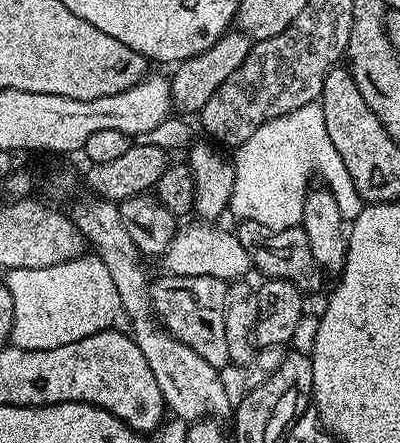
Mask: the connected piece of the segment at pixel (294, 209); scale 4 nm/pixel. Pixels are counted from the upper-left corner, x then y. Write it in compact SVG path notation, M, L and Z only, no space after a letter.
M319 102L294 109L283 118L266 121L256 131L256 171L264 171L264 221L261 228L284 231L287 227L300 226L302 205L308 196L308 178L317 171L325 179L327 190L338 201L338 209L346 217L360 212L362 200L338 157L338 149L332 147L330 133L326 133L326 121L322 117Z

